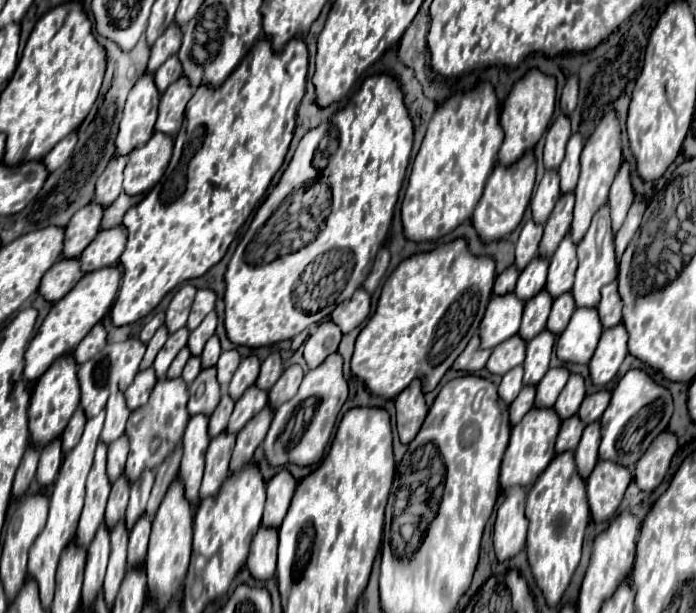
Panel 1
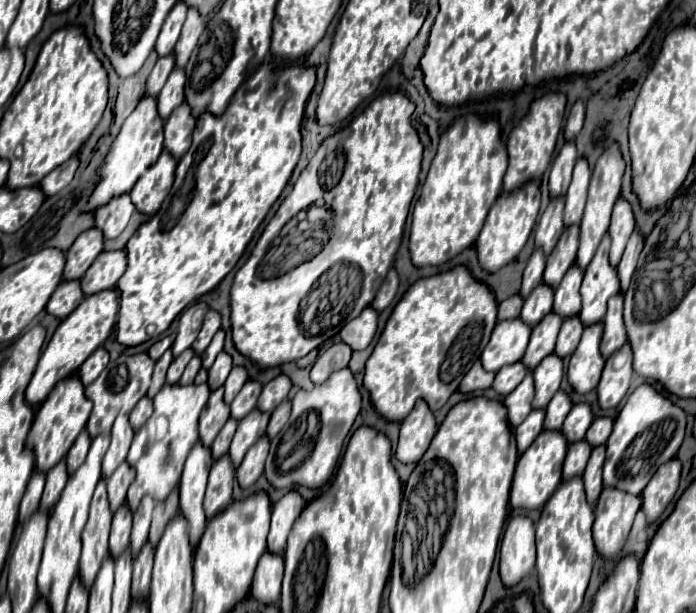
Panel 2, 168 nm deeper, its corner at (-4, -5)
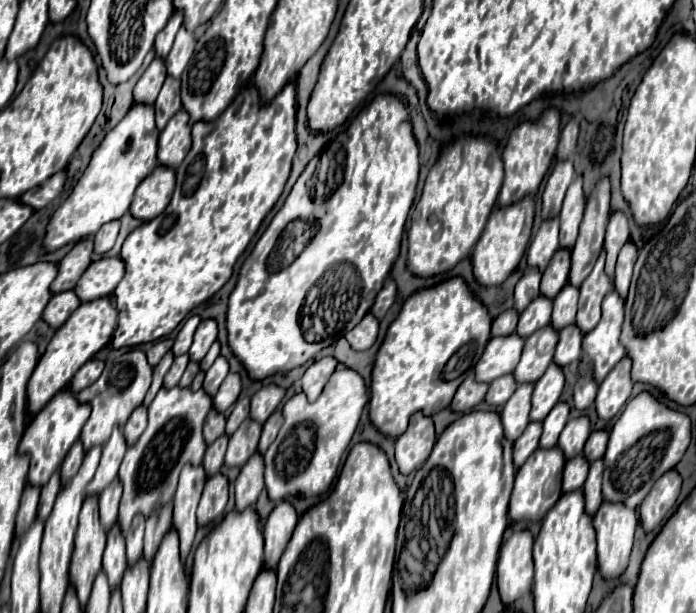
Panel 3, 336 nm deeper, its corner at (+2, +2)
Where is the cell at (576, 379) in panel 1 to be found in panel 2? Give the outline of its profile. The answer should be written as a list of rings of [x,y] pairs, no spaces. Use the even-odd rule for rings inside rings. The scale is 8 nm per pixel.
[[[580,403],[580,405],[574,405],[572,411],[568,413],[566,421],[564,421],[564,427],[562,427],[562,435],[568,439],[568,443],[576,443],[576,441],[582,441],[586,437],[586,431],[588,427],[592,425],[592,411],[586,403]]]

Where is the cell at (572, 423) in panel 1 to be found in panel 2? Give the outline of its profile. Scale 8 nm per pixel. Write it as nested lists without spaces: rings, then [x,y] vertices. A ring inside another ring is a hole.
[[[586,441],[572,443],[568,447],[568,455],[564,461],[564,481],[572,477],[580,477],[584,473],[584,467],[588,463],[588,455],[592,453],[592,447]]]

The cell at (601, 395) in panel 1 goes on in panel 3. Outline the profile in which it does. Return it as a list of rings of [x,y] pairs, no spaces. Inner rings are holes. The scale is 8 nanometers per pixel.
[[[594,430],[588,436],[586,444],[584,444],[584,456],[586,456],[586,460],[590,462],[590,460],[602,458],[604,452],[606,452],[606,442],[608,442],[608,432],[606,430]]]

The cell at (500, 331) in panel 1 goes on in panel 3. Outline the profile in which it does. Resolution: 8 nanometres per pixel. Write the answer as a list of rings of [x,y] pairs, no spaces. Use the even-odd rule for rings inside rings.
[[[512,332],[508,336],[494,336],[486,344],[484,354],[480,356],[478,364],[474,366],[476,378],[480,382],[490,384],[494,378],[514,372],[514,368],[520,360],[522,346],[524,346],[524,338],[518,336],[516,332]]]

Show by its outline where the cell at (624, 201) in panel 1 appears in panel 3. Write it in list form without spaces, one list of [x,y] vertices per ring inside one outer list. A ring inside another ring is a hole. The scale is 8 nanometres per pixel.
[[[612,212],[608,226],[606,226],[606,242],[604,242],[604,250],[606,250],[606,274],[612,278],[614,276],[614,264],[618,258],[620,248],[628,242],[628,220],[622,212]]]

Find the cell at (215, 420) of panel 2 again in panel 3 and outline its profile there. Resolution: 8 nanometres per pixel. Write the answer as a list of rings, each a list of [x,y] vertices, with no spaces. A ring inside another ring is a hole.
[[[212,408],[206,416],[206,422],[204,422],[204,440],[206,440],[206,444],[212,444],[218,436],[224,434],[224,424],[226,424],[224,414],[220,414],[216,408]]]

